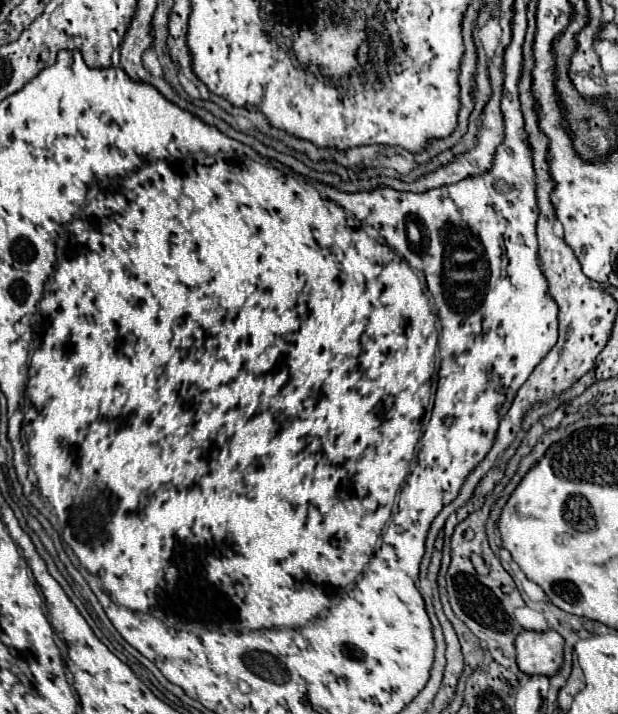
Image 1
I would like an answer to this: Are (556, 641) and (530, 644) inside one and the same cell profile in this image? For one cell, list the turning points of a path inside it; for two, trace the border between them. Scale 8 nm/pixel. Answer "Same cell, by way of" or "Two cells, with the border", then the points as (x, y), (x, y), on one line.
Same cell, by way of (550, 640)

